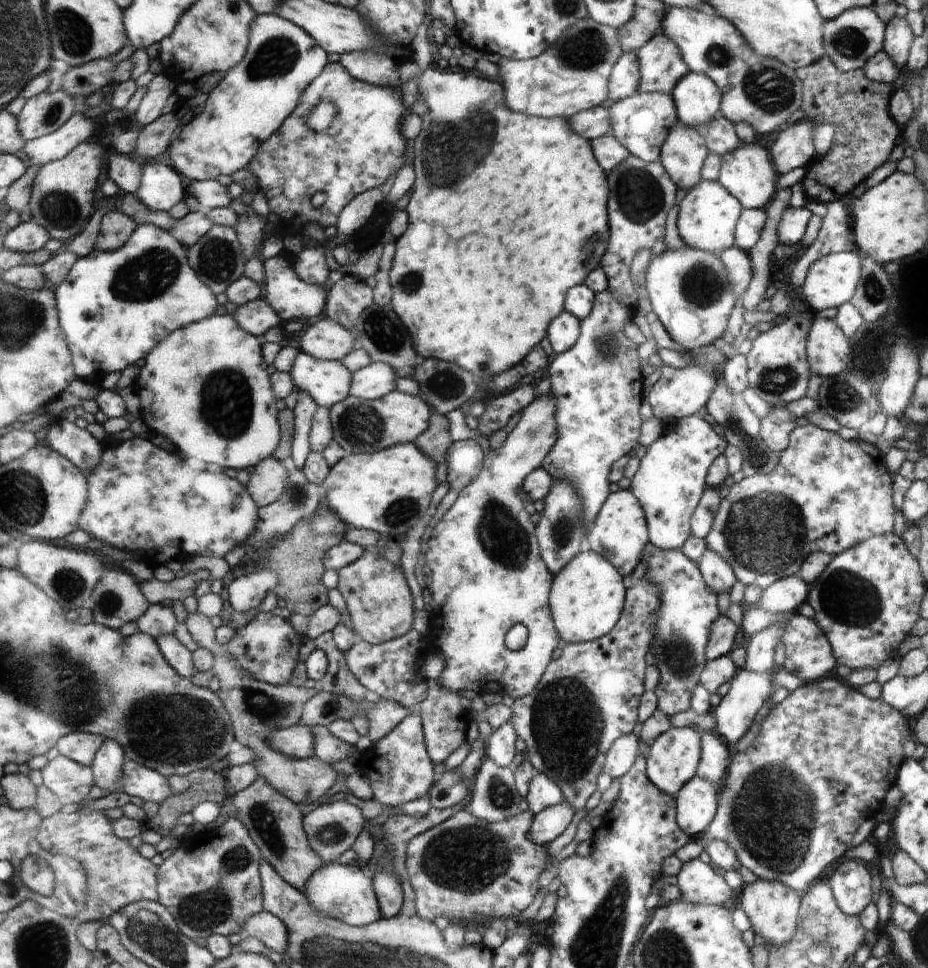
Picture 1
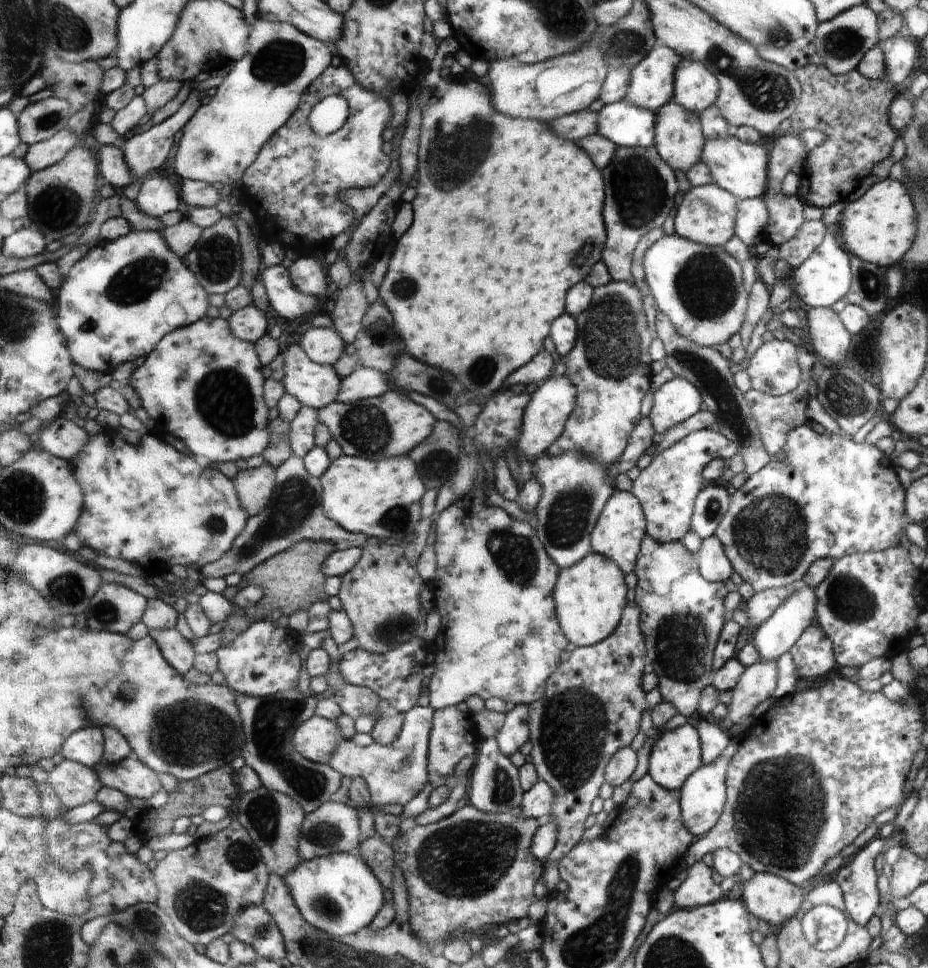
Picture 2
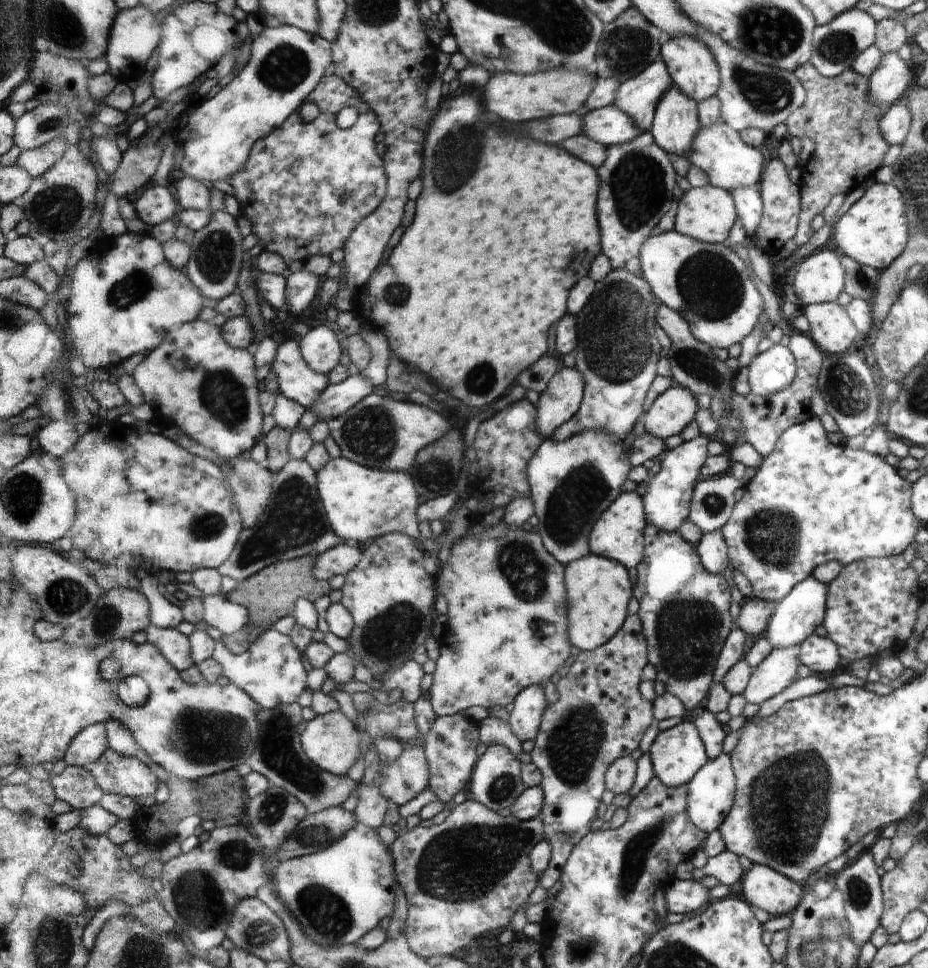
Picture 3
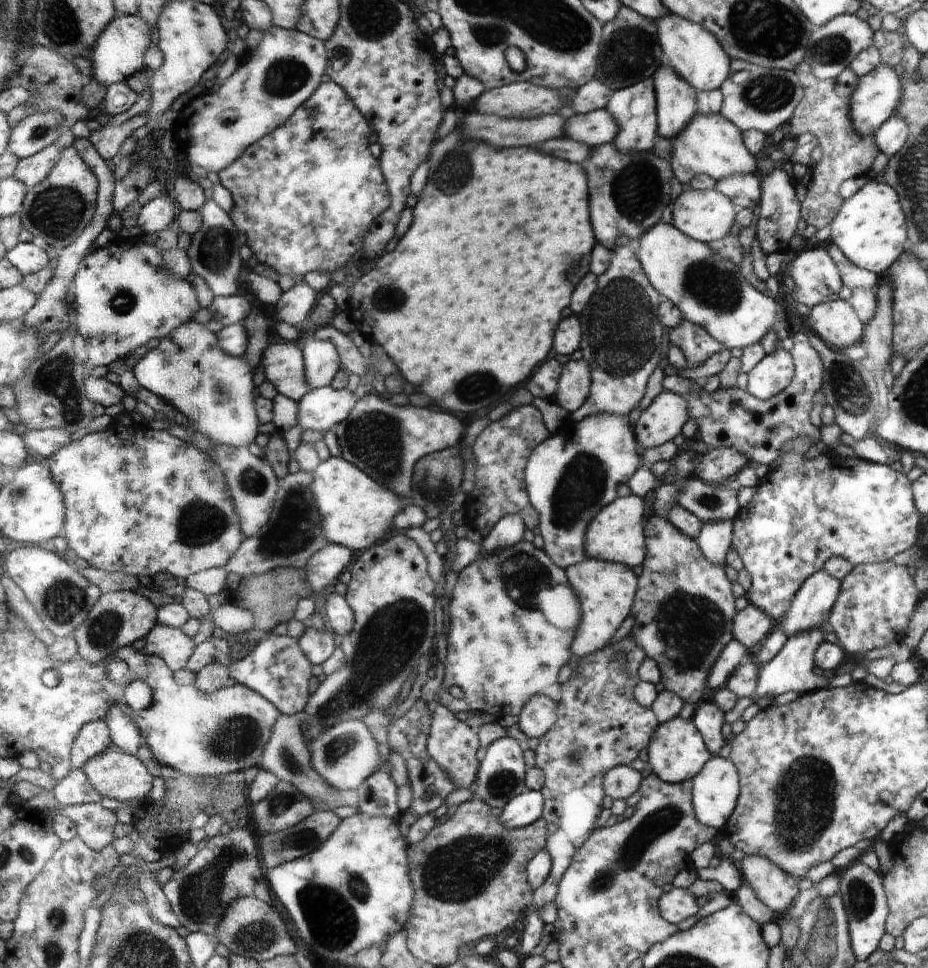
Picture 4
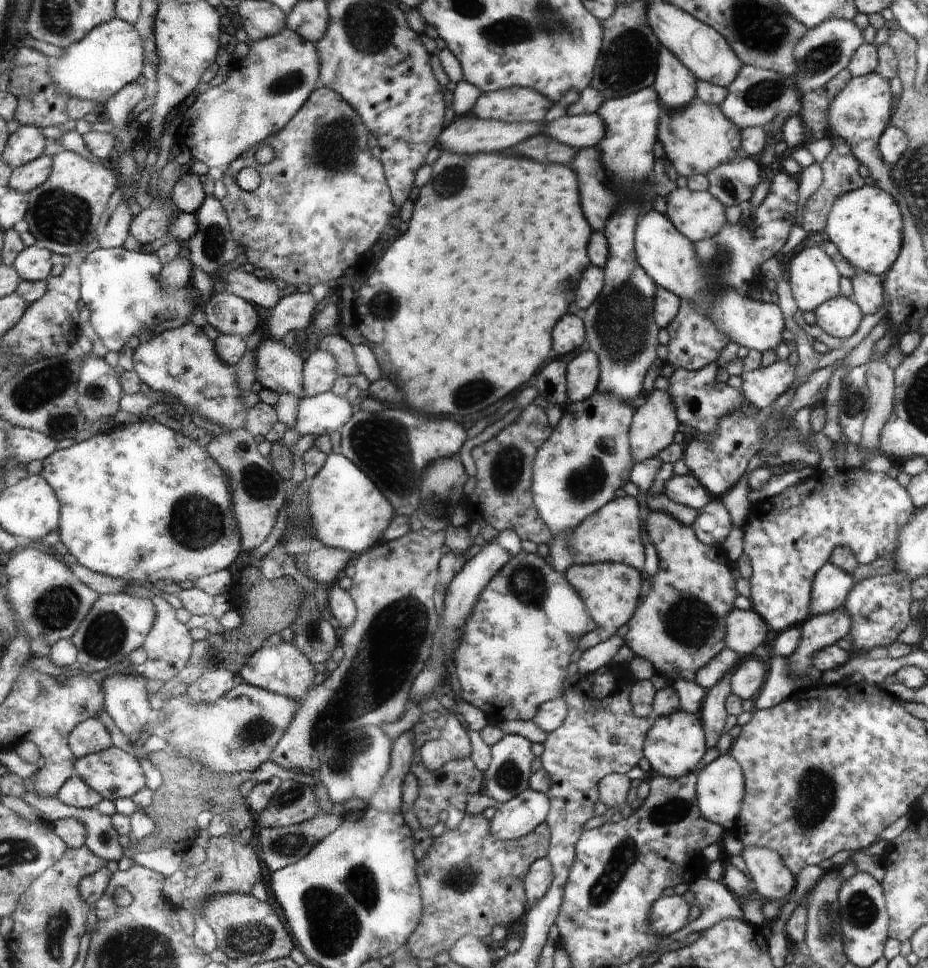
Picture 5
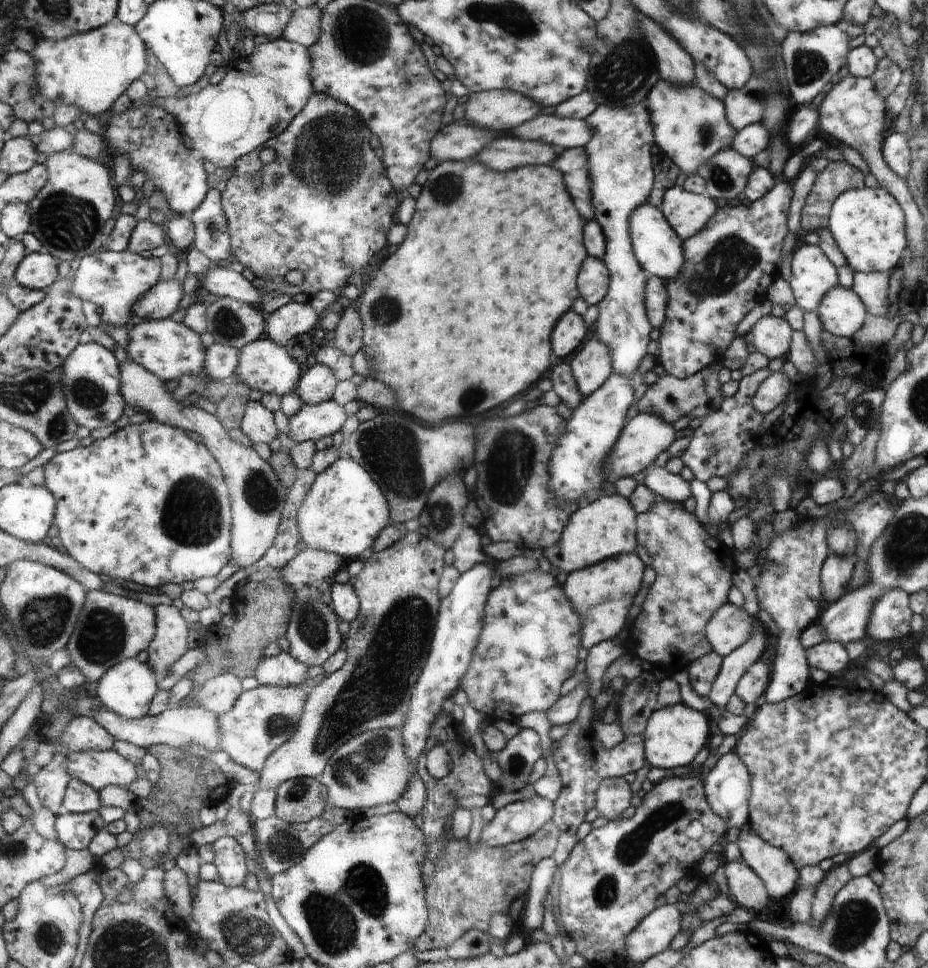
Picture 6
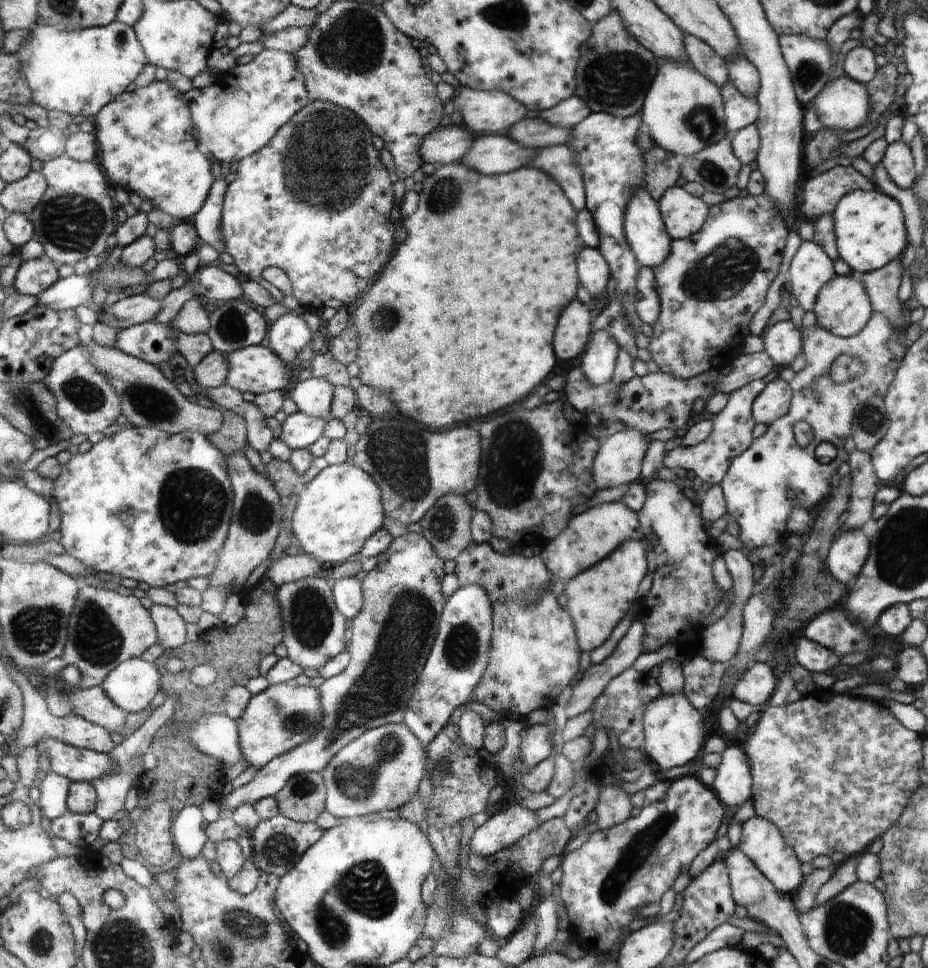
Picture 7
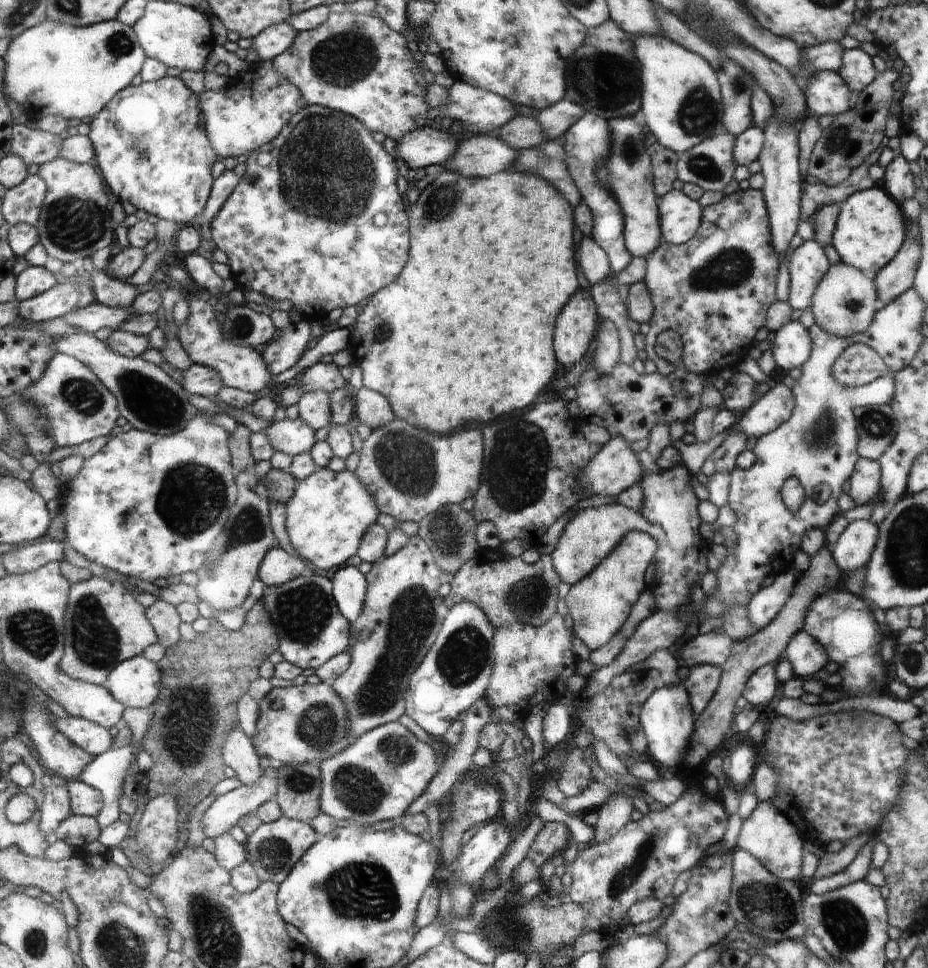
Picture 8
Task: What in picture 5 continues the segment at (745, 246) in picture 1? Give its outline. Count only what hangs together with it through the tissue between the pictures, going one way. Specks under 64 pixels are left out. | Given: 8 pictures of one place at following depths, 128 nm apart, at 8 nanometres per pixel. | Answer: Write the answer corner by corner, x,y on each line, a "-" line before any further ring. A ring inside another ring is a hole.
739,157
718,166
706,174
710,182
708,191
726,207
749,203
756,186
763,180
759,165
758,159

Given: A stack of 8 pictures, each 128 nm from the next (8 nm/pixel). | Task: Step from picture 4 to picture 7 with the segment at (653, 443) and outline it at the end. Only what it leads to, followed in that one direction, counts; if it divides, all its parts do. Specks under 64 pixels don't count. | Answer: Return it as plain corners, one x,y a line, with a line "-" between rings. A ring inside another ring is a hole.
623,430
601,441
593,462
597,488
632,485
641,477
641,465
652,440
641,430

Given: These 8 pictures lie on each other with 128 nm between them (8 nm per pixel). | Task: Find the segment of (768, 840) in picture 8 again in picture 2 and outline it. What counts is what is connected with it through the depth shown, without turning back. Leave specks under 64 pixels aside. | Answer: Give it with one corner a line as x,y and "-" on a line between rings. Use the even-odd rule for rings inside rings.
755,873
748,881
742,881
742,904
748,913
762,919
770,926
783,927
787,921
794,919
800,912
804,899
804,892
798,885
788,882
780,876
771,873

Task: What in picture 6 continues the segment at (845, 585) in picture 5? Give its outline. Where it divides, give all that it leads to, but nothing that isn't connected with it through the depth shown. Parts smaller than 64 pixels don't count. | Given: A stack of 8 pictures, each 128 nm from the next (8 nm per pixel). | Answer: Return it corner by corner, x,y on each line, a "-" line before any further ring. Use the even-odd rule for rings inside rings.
830,554
826,557
824,568
821,569
821,586
827,604
837,601
843,595
857,560
855,554

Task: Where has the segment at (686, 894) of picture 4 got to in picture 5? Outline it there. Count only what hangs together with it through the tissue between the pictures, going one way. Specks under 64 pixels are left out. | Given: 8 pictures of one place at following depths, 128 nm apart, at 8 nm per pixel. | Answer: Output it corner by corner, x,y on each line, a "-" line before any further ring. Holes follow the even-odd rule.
662,896
652,909
650,925
658,935
668,937
689,923
690,906
683,896

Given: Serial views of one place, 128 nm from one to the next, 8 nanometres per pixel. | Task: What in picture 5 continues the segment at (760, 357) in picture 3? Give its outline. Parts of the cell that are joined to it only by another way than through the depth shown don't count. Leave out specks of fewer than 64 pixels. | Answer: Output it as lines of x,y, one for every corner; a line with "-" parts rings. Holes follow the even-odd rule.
777,360
773,364
754,371
744,371
743,396
756,408
770,408
785,394
794,382
794,366
787,360

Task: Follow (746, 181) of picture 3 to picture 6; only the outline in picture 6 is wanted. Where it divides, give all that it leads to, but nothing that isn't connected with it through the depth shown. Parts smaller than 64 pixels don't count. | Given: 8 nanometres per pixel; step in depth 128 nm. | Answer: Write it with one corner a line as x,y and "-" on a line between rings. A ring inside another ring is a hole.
659,79
646,100
648,111
653,114
656,144
680,171
696,173
710,158
728,149
736,136
737,130
730,126
728,112
724,112
723,100
706,94
696,84
674,84

